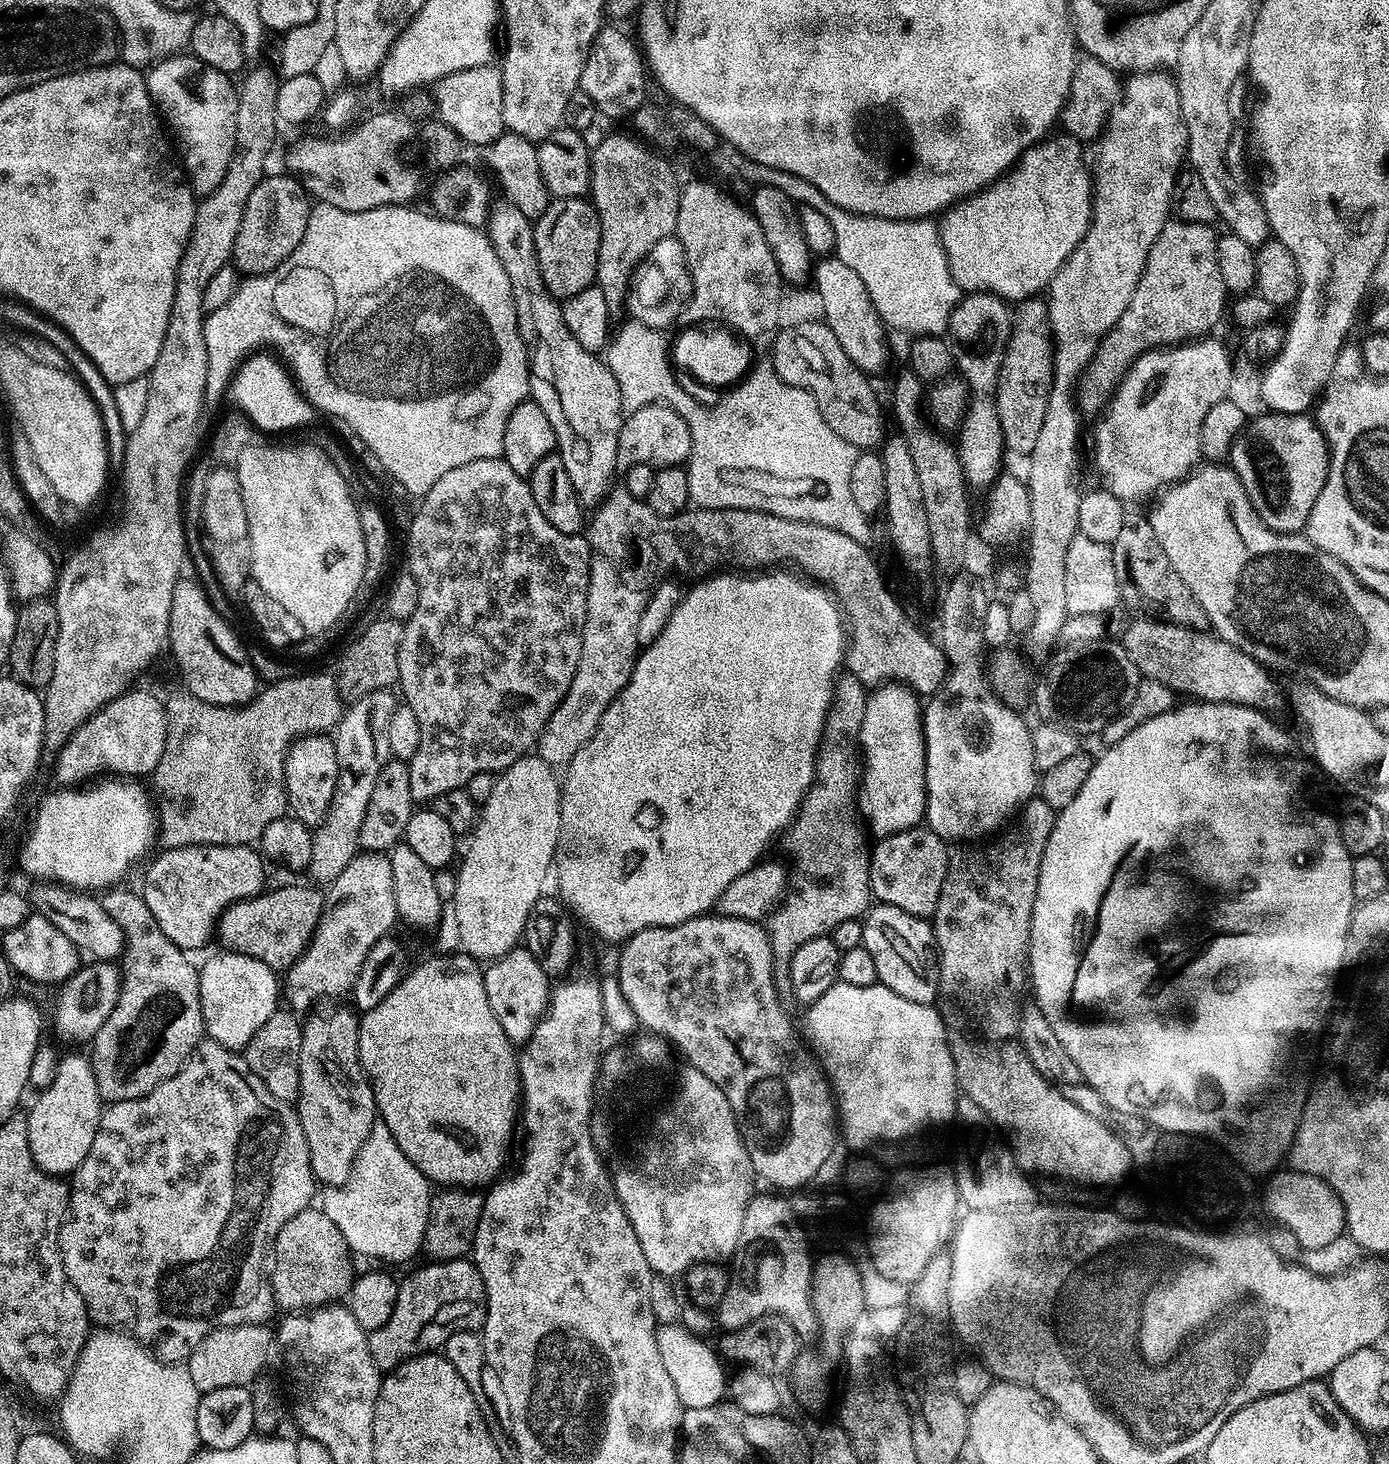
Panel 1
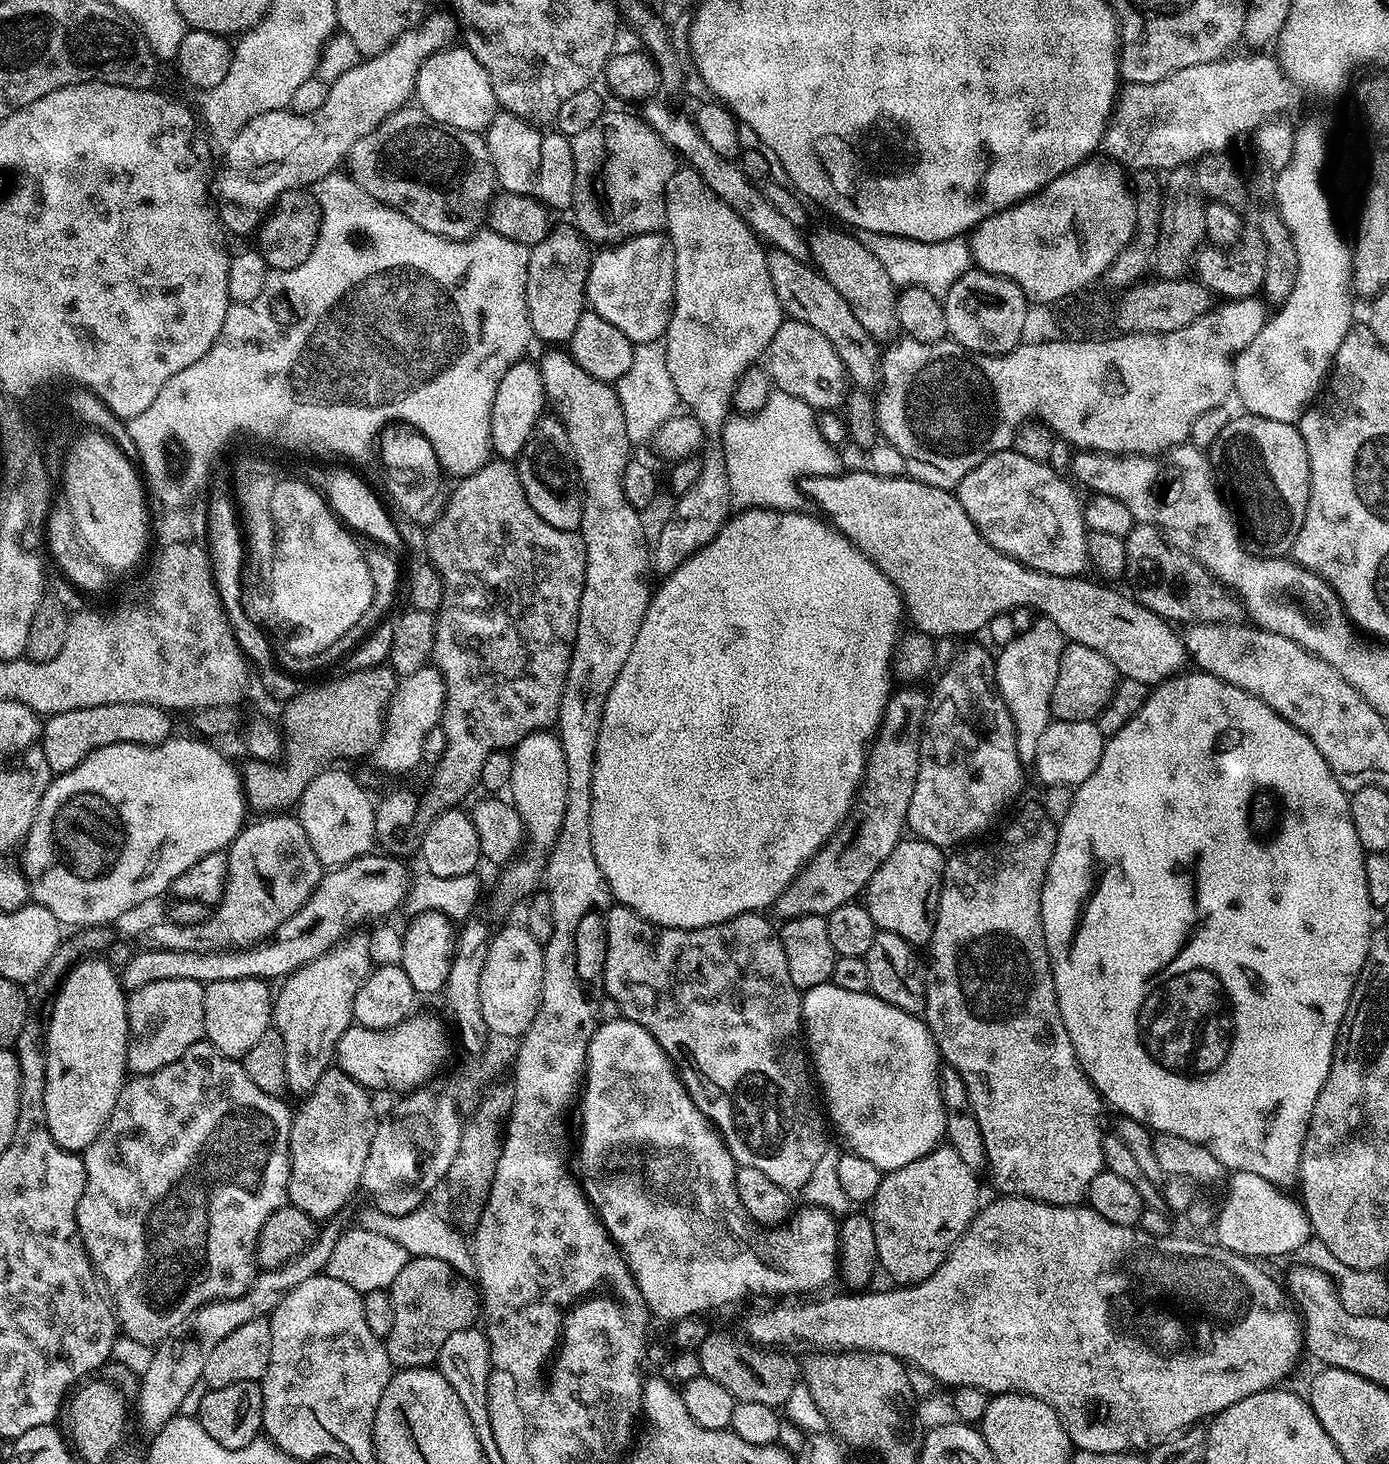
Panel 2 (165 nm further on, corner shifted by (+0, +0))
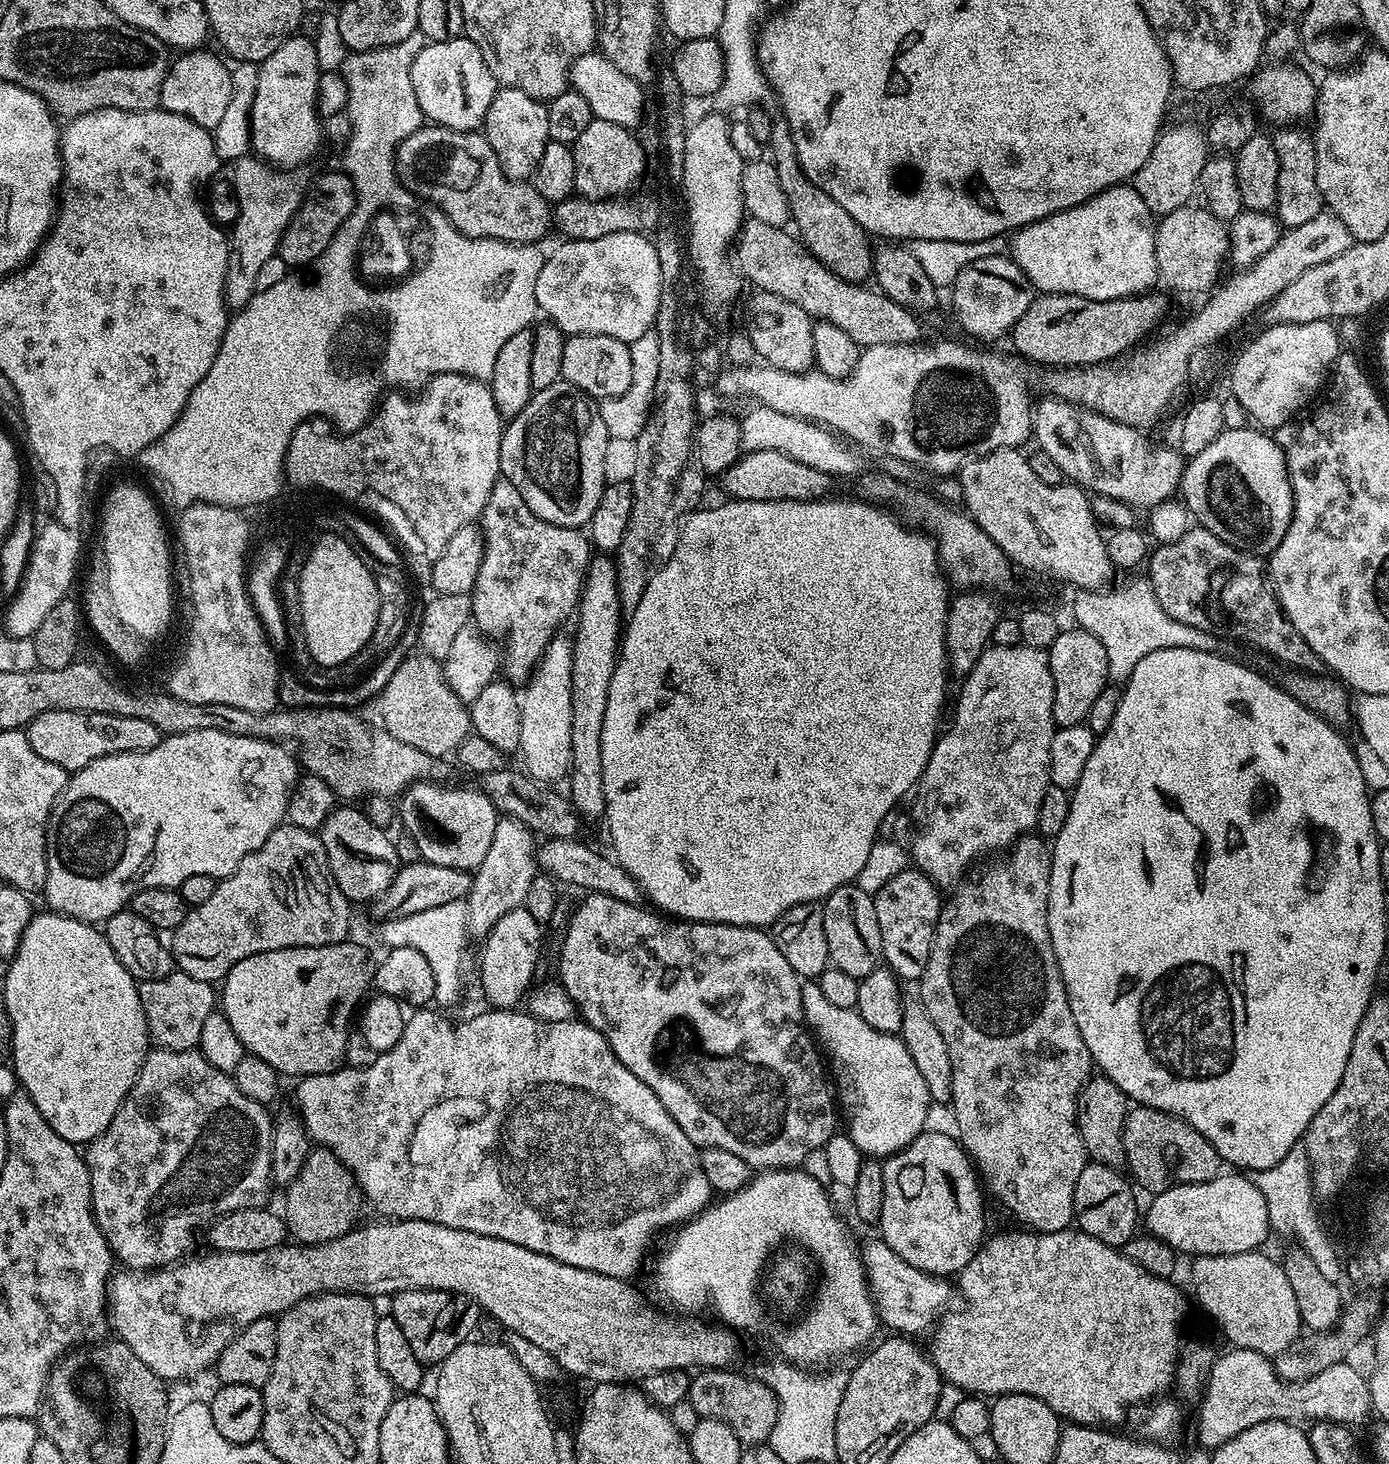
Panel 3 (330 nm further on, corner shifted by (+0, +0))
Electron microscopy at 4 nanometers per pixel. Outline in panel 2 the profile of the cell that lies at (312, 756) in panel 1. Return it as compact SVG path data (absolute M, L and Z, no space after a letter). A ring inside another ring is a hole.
M328 766L317 771L302 790L298 801L298 819L310 846L325 869L339 868L373 851L372 843L378 837L374 800L348 772Z

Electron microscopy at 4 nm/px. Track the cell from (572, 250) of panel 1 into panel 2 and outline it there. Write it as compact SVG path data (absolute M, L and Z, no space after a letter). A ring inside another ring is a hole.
M553 227L542 242L531 245L528 250L528 273L526 274L526 306L528 307L528 321L532 324L532 335L538 341L545 340L548 346L560 346L563 342L571 341L574 326L578 326L578 318L586 311L586 297L584 282L588 277L590 263L589 241L580 235L575 227Z

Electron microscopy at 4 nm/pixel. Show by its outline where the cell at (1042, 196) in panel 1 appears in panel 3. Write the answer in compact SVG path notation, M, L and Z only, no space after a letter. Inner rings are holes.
M1127 183L1114 184L1070 210L1062 210L1053 216L1035 220L1024 228L1015 229L1011 237L1013 240L1010 240L1010 259L1019 266L1022 274L1026 274L1033 289L1044 294L1061 292L1091 300L1143 296L1153 291L1158 284L1158 266L1154 258L1155 237L1154 213L1147 208L1141 195Z

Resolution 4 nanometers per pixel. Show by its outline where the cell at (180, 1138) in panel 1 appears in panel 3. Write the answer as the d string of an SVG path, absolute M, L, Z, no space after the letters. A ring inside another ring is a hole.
M157 1047L149 1051L144 1058L144 1065L140 1068L134 1086L126 1094L122 1106L114 1114L110 1126L106 1126L103 1134L91 1141L86 1148L90 1186L92 1187L92 1213L100 1233L106 1238L108 1248L117 1261L120 1260L128 1270L155 1270L166 1268L177 1263L193 1251L192 1232L207 1229L217 1218L225 1216L228 1212L254 1208L265 1203L264 1195L270 1189L272 1171L270 1170L270 1154L272 1153L273 1117L268 1117L269 1109L263 1104L254 1102L238 1090L229 1073L218 1070L206 1062L206 1058L199 1050L186 1052L171 1052L168 1048Z

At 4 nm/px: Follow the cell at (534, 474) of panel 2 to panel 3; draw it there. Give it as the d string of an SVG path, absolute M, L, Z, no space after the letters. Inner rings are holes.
M561 378L554 386L546 386L546 390L533 391L524 409L507 421L502 434L500 475L522 494L522 502L526 502L542 522L550 522L559 528L580 528L591 521L598 498L602 498L606 487L608 444L610 437L606 422L602 422L599 403L569 380Z

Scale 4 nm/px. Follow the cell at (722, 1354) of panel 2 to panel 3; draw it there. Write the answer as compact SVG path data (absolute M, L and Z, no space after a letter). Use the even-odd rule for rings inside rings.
M710 1368L700 1370L691 1377L687 1403L700 1418L724 1420L738 1434L741 1445L764 1446L772 1440L774 1422L778 1418L778 1402L774 1395L759 1378L752 1380L737 1370Z

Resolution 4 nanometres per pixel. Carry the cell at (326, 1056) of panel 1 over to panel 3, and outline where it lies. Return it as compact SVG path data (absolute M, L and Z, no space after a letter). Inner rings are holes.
M322 1147L309 1151L294 1182L287 1185L282 1215L286 1232L301 1246L325 1244L357 1227L362 1193L352 1171Z

